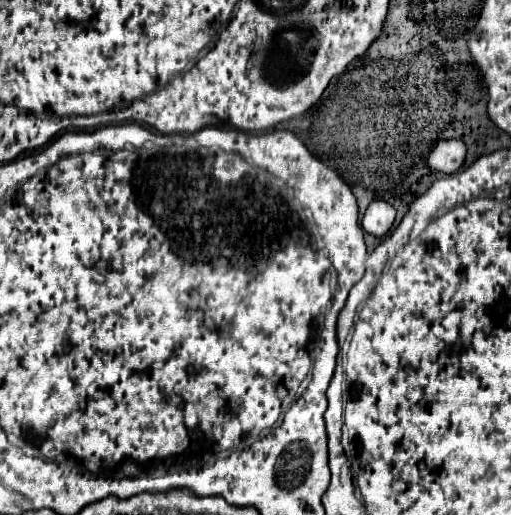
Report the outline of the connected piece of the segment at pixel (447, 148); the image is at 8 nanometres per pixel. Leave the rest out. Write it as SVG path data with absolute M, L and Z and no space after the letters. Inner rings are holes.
M441 139L435 143L431 153L427 155L427 167L431 171L441 171L441 173L455 173L463 161L465 161L465 145L457 139Z

